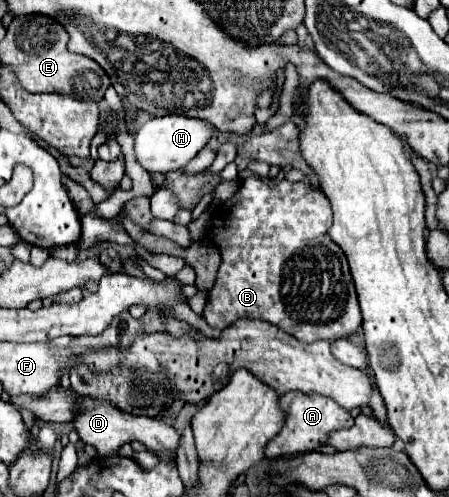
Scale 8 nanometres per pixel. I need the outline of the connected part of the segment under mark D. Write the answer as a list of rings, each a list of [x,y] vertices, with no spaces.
[[[86,398],[80,404],[80,412],[74,420],[74,428],[78,432],[78,436],[82,438],[82,442],[92,444],[98,450],[98,456],[110,456],[116,454],[118,448],[126,442],[138,440],[142,442],[150,452],[162,454],[162,452],[176,452],[180,446],[180,434],[176,432],[174,426],[168,426],[166,422],[162,422],[160,418],[148,418],[148,416],[132,416],[128,412],[118,410],[114,404],[106,402],[106,400],[94,400],[94,398]]]

